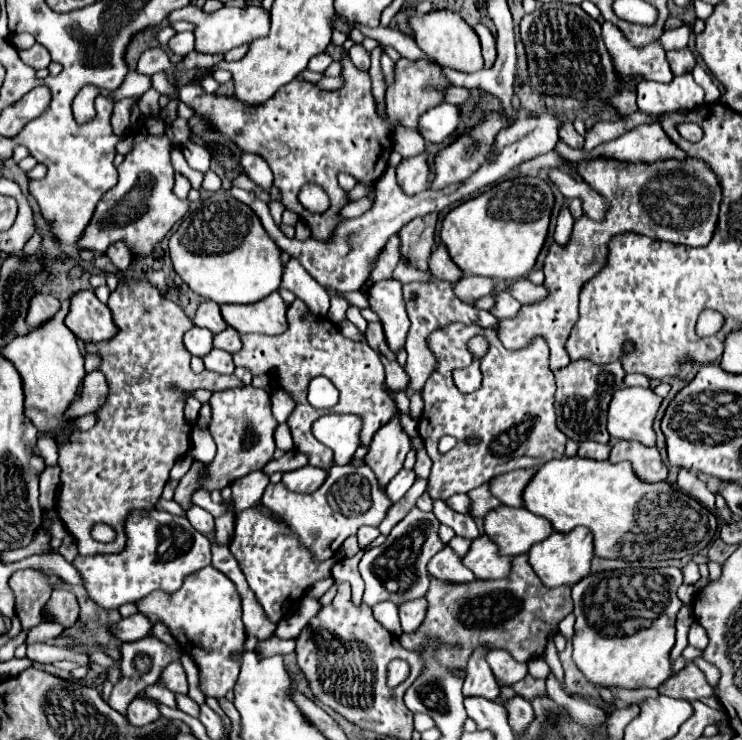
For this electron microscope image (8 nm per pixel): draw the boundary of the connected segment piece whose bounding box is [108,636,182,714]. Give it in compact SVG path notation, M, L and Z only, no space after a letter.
M150 636L140 638L140 640L136 640L136 642L126 642L126 644L122 644L120 652L122 652L122 660L120 660L120 680L114 684L114 688L112 688L112 692L110 692L110 698L108 698L108 704L110 704L116 712L124 714L126 708L128 708L128 704L130 704L140 692L144 692L144 690L146 690L148 686L152 686L152 684L158 684L162 670L164 670L170 662L180 660L182 652L180 652L180 648L168 646L168 644L164 644L162 640L150 638Z

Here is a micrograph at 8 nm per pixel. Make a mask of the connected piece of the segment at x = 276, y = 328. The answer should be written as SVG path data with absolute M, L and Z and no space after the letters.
M272 292L272 296L266 296L256 304L246 304L246 306L222 304L220 312L226 324L238 330L240 334L248 334L248 332L280 334L288 326L286 304L282 302L278 292Z

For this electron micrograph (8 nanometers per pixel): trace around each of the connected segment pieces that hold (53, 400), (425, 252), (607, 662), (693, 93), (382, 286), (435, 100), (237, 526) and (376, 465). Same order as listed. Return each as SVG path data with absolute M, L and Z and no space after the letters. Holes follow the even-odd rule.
M70 300L61 302L61 307L50 320L32 328L24 336L16 336L2 348L2 356L14 364L24 386L24 412L38 432L54 430L64 424L62 412L74 398L80 380L86 376L84 356L78 348L76 336L66 328L64 316L68 313Z
M428 214L408 222L400 230L400 258L418 270L428 270L428 256L434 246L434 228L438 214Z
M626 568L626 570L608 570L594 576L586 576L572 588L574 600L574 636L572 636L572 660L578 670L594 686L604 688L658 688L672 674L670 650L674 646L676 634L676 614L682 608L682 600L676 596L678 586L682 584L680 568ZM654 616L648 628L640 628L632 634L626 634L622 628L624 618L646 618Z
M692 74L674 76L672 84L640 82L638 84L638 110L648 114L674 112L678 108L700 108L704 104L704 90L692 80Z
M382 280L368 290L370 308L380 316L388 346L398 352L404 348L404 336L408 332L408 314L402 296L402 284L394 280Z
M400 58L396 62L396 78L394 84L386 90L386 106L388 106L388 118L392 124L404 124L410 126L412 130L416 130L416 120L428 110L434 108L438 104L442 104L442 94L440 90L444 86L448 86L448 80L444 80L444 76L440 76L440 68L432 66L432 64L424 64L424 60L418 62L410 62Z
M262 502L236 512L230 552L238 560L238 566L244 572L250 590L256 594L258 602L272 622L280 622L282 616L290 610L290 604L296 604L300 596L304 596L316 582L328 578L334 566L334 560L314 560L312 552L308 552L308 548L300 542L292 528L288 528L288 524L284 524L278 516L264 508Z
M398 416L390 420L384 428L380 428L380 432L376 432L368 454L364 456L364 464L370 466L376 474L380 488L384 488L400 472L408 448L410 440L408 436L404 436Z

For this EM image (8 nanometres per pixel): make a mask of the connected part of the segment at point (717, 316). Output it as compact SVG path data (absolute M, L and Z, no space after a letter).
M706 309L699 315L696 333L699 337L716 334L724 323L724 317L717 311Z

